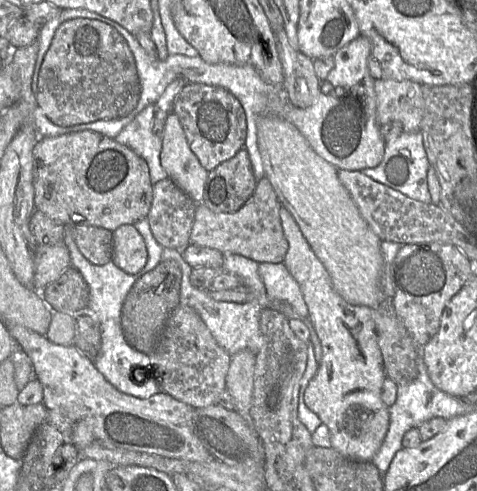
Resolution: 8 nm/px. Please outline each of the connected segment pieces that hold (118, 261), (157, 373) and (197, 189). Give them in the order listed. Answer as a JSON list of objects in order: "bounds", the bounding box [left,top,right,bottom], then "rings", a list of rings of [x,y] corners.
[{"bounds":[112,224,148,274],"rings":[[[133,224],[122,225],[112,234],[113,263],[127,274],[139,273],[148,259],[143,237]]]},{"bounds":[147,305,232,408],"rings":[[[179,305],[171,313],[171,315],[169,316],[169,318],[166,322],[165,328],[163,330],[159,344],[157,346],[157,349],[153,352],[153,354],[147,354],[147,355],[150,356],[150,358],[151,358],[152,369],[154,370],[154,376],[157,378],[157,380],[159,382],[161,392],[169,394],[176,400],[179,400],[193,408],[204,408],[204,407],[208,407],[208,406],[217,404],[217,401],[219,400],[222,393],[224,391],[226,391],[226,377],[227,377],[227,373],[229,371],[229,365],[230,365],[232,356],[230,354],[228,354],[222,347],[220,347],[217,344],[217,342],[211,335],[210,331],[208,330],[208,328],[206,327],[204,322],[201,320],[201,318],[197,314],[197,312],[190,307]]]},{"bounds":[160,113,208,204],"rings":[[[168,113],[162,134],[160,163],[171,179],[190,199],[200,204],[208,171],[191,151],[178,117]]]}]

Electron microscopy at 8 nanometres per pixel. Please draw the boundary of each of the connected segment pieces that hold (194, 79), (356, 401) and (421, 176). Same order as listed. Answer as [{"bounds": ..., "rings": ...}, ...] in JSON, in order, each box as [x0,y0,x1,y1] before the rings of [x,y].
[{"bounds":[125,34,297,181],"rings":[[[126,34],[125,41],[133,54],[141,86],[139,101],[136,108],[130,114],[136,117],[146,106],[154,105],[165,89],[176,79],[183,79],[188,84],[205,84],[221,87],[230,92],[239,101],[244,110],[247,133],[243,149],[248,152],[255,179],[259,181],[265,177],[258,148],[256,124],[258,117],[261,115],[271,115],[283,119],[284,115],[289,115],[289,108],[297,108],[290,102],[283,86],[266,83],[251,65],[209,64],[202,60],[199,55],[188,57],[179,54],[169,54],[164,60],[152,59],[146,54],[132,34],[131,38]]]},{"bounds":[279,205,390,461],"rings":[[[282,205],[279,214],[288,242],[283,264],[300,287],[322,350],[317,373],[304,393],[305,404],[328,427],[331,448],[353,460],[372,461],[385,439],[390,419],[389,407],[381,398],[387,375],[377,343],[373,309],[350,304],[335,291],[328,272],[292,215]]]},{"bounds":[361,131,431,203],"rings":[[[421,131],[402,132],[398,138],[392,142],[386,143],[383,159],[380,164],[374,168],[361,170],[369,178],[380,182],[402,194],[424,202],[431,203],[431,196],[427,184],[427,172],[430,163],[423,145],[423,136]]]}]

